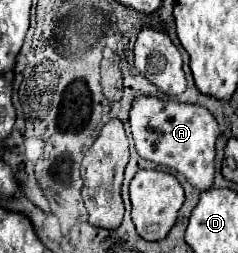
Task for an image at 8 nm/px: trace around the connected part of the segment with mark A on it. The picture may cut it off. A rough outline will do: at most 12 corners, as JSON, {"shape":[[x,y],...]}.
{"shape":[[136,94],[136,152],[212,188],[218,122],[200,104]]}

